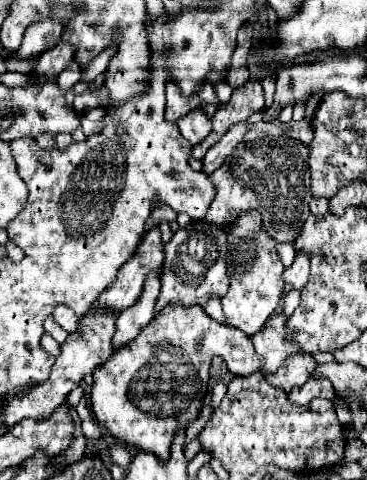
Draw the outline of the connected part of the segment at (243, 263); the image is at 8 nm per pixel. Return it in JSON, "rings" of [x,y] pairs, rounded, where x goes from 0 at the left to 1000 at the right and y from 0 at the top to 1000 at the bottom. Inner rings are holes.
{"rings":[[[657,440],[646,460],[619,477],[619,565],[629,594],[602,623],[608,652],[624,677],[668,690],[678,702],[717,681],[766,631],[771,548],[755,531],[755,510],[760,506],[717,473],[706,440]]]}

